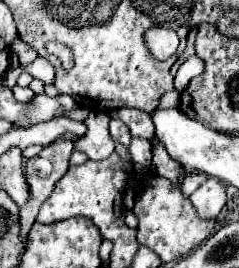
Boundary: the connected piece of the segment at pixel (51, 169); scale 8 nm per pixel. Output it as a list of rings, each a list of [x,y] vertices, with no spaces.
[[[58,138],[56,142],[48,144],[38,156],[30,158],[26,162],[26,178],[30,184],[30,204],[20,210],[20,228],[22,228],[22,238],[28,236],[38,210],[42,202],[52,194],[54,184],[66,174],[70,166],[70,154],[74,150],[74,140],[72,138]]]

